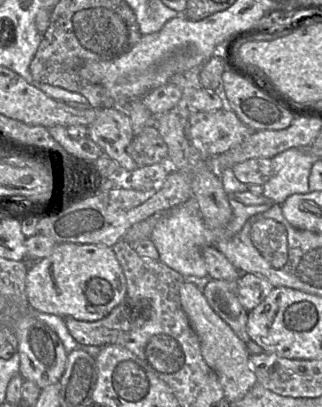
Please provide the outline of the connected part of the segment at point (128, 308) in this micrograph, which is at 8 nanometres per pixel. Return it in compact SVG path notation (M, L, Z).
M126 281L125 298L104 318L97 321L79 321L72 317L62 318L79 346L103 347L114 344L122 333L142 326L151 317L152 306L148 299L129 300Z

